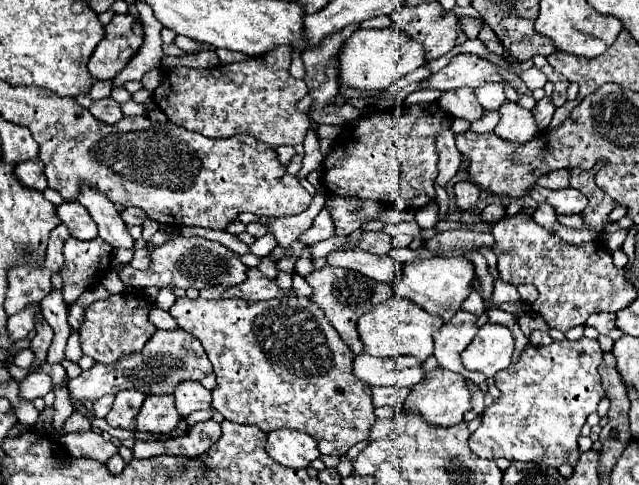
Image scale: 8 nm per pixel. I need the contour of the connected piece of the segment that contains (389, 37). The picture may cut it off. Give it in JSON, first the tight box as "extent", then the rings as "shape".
{"extent":[339,26,425,90],"shape":[[[393,26],[381,28],[381,30],[355,30],[341,50],[339,56],[341,72],[339,72],[339,84],[361,88],[361,90],[385,90],[393,86],[399,78],[405,74],[417,70],[419,66],[425,66],[425,48],[419,42],[413,42],[413,38],[405,38],[405,34],[397,34]]]}

